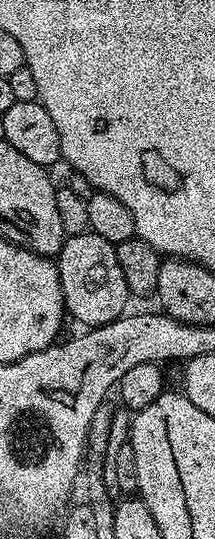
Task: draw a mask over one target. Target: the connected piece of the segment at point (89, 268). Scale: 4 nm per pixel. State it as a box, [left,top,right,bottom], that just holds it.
[55,231,131,327]

